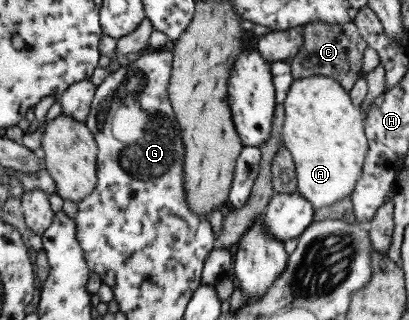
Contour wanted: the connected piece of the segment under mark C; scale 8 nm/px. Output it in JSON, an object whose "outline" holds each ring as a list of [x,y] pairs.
{"outline":[[[315,21],[302,26],[302,46],[299,53],[289,60],[292,78],[303,79],[309,76],[327,76],[333,78],[341,87],[349,93],[355,86],[356,81],[363,75],[362,60],[364,52],[368,48],[368,42],[361,37],[361,33],[354,21],[345,23],[328,23]]]}

